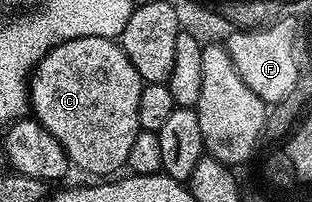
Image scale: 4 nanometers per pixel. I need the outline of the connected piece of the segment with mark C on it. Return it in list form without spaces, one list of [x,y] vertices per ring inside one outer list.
[[[75,34],[71,40],[57,46],[44,57],[33,70],[28,81],[28,104],[32,109],[33,119],[39,120],[64,146],[71,165],[82,172],[91,172],[94,178],[110,178],[117,168],[126,168],[128,150],[132,150],[132,142],[136,142],[138,127],[138,111],[140,110],[140,90],[143,86],[140,74],[132,62],[128,62],[128,54],[124,54],[121,43],[114,38],[84,38]]]

